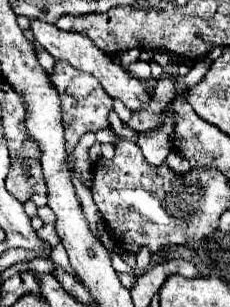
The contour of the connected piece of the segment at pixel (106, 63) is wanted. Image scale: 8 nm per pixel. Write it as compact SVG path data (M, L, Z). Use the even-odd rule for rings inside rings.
M30 21L30 29L34 33L34 39L36 43L42 45L42 49L46 49L56 61L66 61L70 63L72 67L76 67L78 71L84 71L84 73L90 73L94 75L100 85L104 87L104 91L112 97L112 99L120 99L132 113L140 111L142 107L150 105L152 101L152 95L148 89L144 89L144 83L136 77L132 77L126 69L122 69L120 65L116 65L112 61L112 57L104 55L100 49L96 49L96 45L86 37L86 35L80 35L80 33L66 33L66 31L60 31L56 25L52 23L46 23L46 21Z

